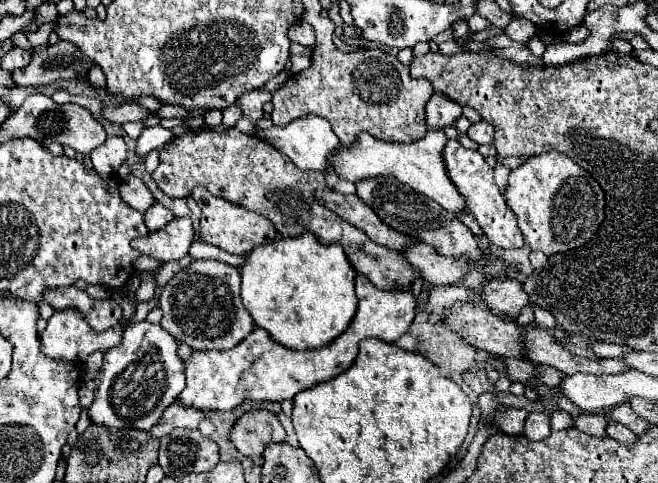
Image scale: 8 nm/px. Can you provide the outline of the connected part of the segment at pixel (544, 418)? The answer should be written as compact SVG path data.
M531 412L525 422L525 436L529 440L543 440L551 434L551 418L545 412Z

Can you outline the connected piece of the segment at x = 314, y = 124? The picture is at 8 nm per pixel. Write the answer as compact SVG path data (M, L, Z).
M305 114L301 118L295 118L293 122L287 122L283 126L277 126L273 124L271 128L267 130L257 130L253 132L253 136L269 142L271 146L275 146L279 152L287 154L299 168L303 170L319 170L323 172L325 170L325 162L327 162L327 156L337 148L339 138L333 134L329 122L321 116L315 116L315 114Z

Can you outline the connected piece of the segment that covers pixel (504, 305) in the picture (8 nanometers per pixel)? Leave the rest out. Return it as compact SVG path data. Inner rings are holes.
M493 280L485 286L485 302L493 314L505 312L511 318L517 318L521 308L529 306L529 296L519 280Z

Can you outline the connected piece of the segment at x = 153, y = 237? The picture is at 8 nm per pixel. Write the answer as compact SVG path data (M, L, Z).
M173 218L167 226L157 232L151 232L145 238L131 240L131 246L151 258L161 262L179 260L189 252L189 246L195 238L191 218Z

